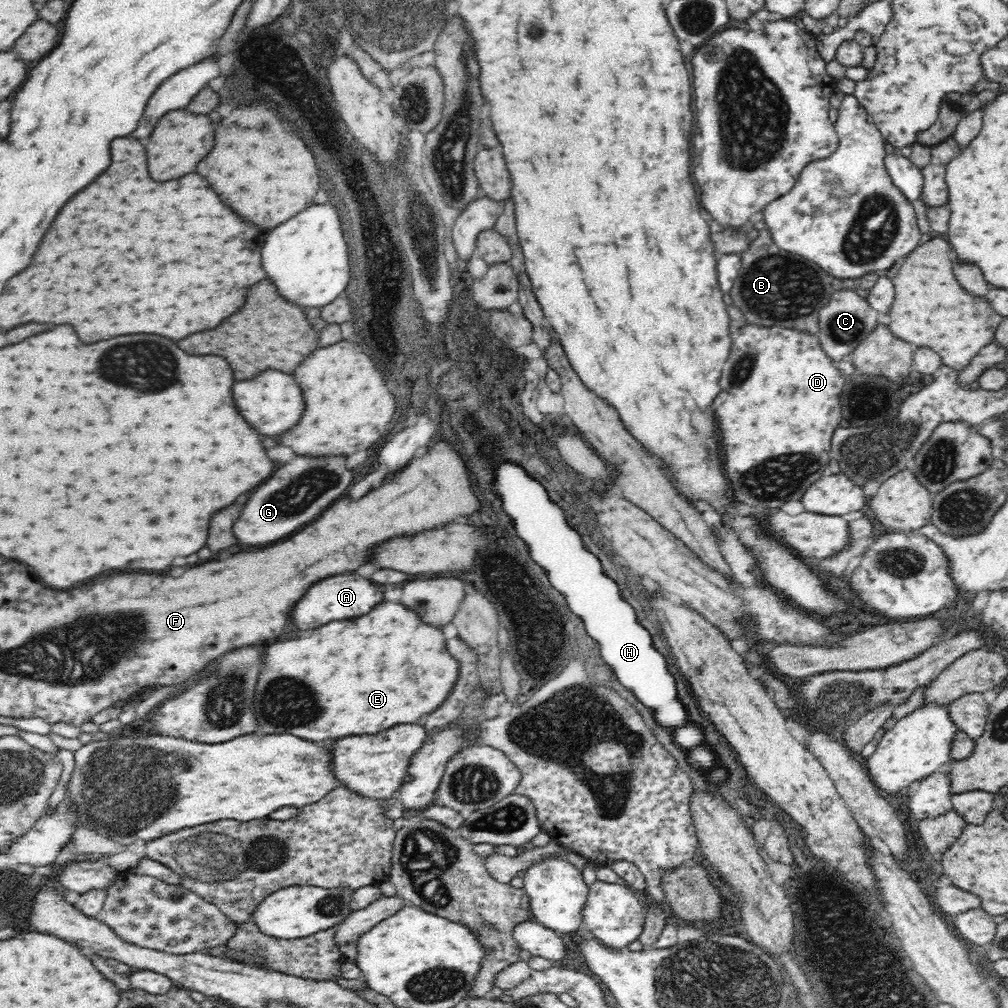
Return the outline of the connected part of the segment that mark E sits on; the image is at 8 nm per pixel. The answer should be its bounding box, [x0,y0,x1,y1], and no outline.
[252,602,458,740]

